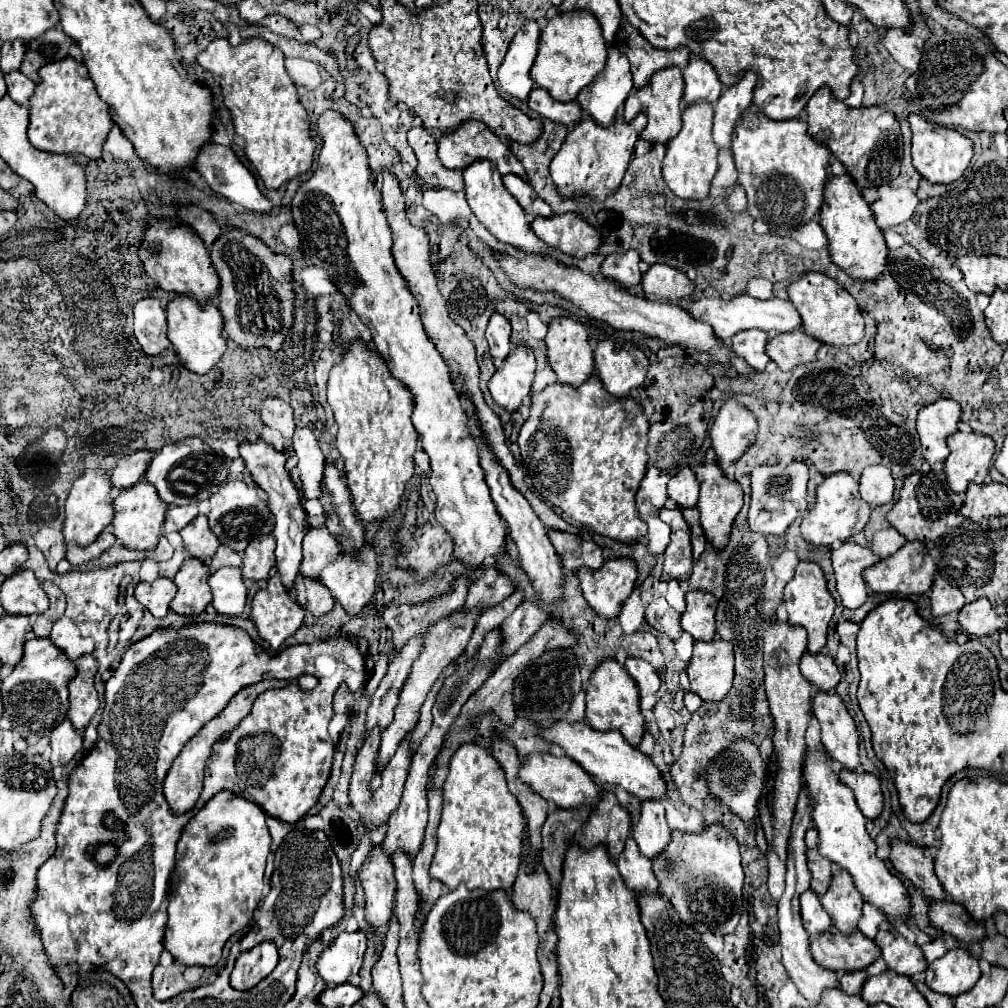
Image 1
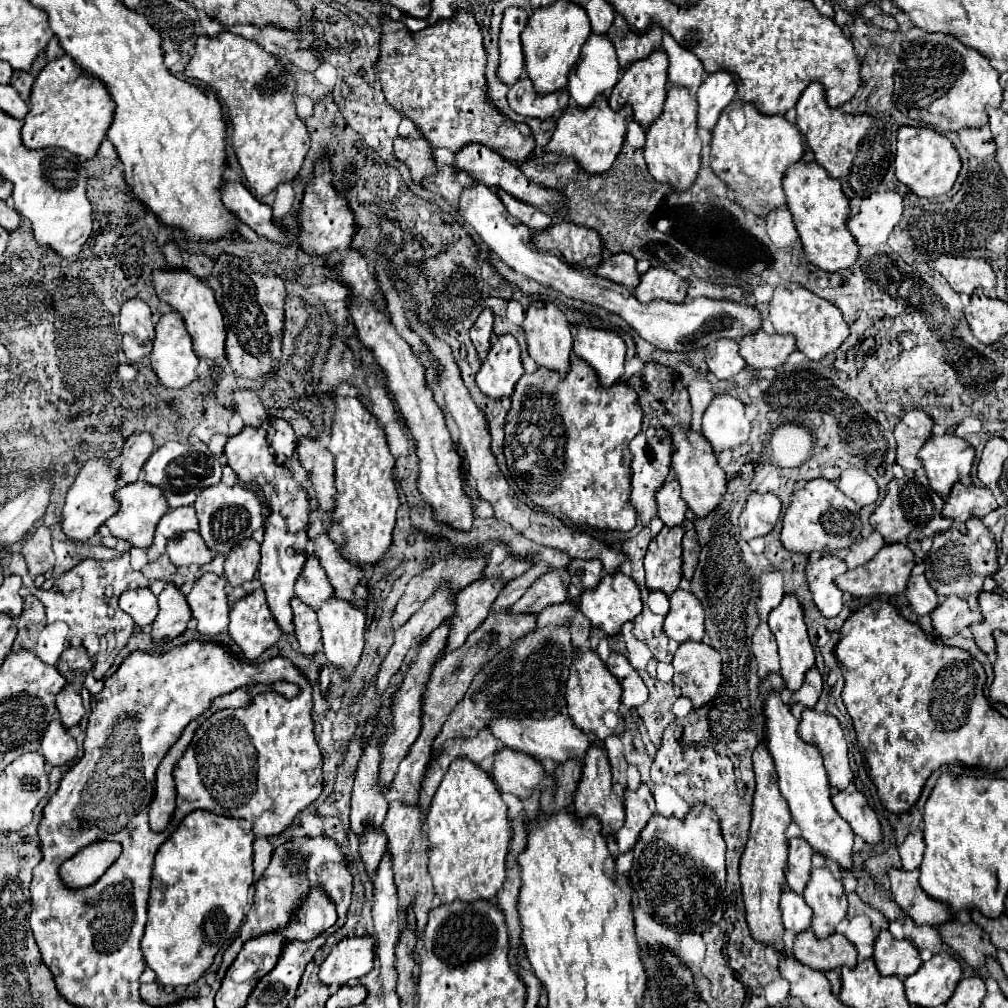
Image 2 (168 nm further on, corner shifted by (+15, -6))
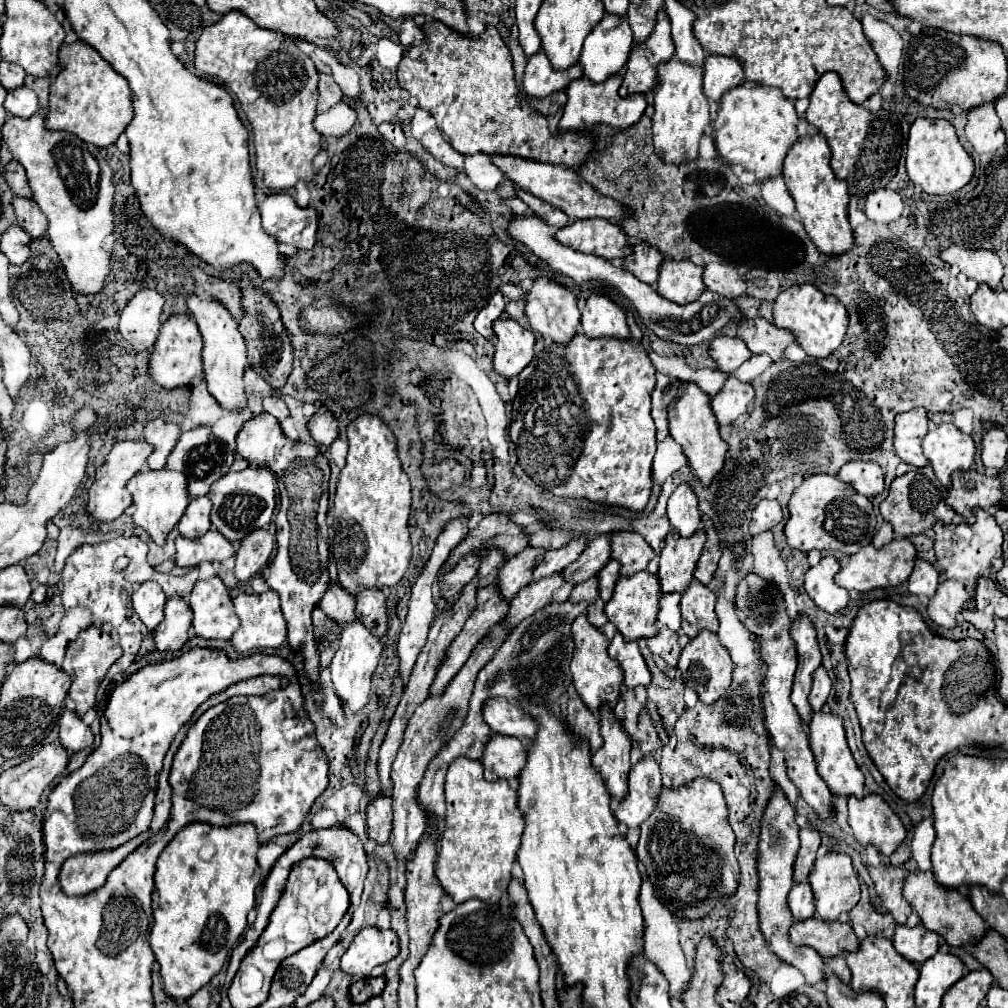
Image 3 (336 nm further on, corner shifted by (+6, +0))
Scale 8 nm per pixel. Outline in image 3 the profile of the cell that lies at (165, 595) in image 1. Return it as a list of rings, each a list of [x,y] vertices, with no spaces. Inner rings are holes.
[[[146,581],[132,593],[132,609],[138,613],[140,621],[150,631],[162,621],[164,603],[166,603],[166,595],[156,581]]]

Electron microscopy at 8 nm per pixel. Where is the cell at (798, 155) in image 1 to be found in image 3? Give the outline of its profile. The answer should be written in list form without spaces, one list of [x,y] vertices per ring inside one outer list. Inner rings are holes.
[[[736,87],[728,91],[718,105],[718,117],[712,123],[714,143],[728,165],[742,165],[748,171],[754,171],[756,181],[762,183],[776,175],[782,175],[782,161],[788,155],[788,149],[798,141],[798,115],[794,103],[782,97],[774,87]]]

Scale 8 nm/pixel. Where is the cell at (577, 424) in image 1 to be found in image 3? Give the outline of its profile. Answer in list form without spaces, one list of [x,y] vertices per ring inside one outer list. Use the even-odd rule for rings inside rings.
[[[576,335],[570,345],[554,345],[546,343],[540,357],[532,359],[532,363],[518,375],[520,379],[520,389],[518,395],[512,401],[512,423],[510,423],[510,439],[516,445],[516,455],[518,463],[524,469],[524,473],[538,483],[542,489],[556,497],[574,497],[574,499],[588,499],[592,503],[602,503],[602,505],[612,505],[612,507],[624,507],[632,511],[642,511],[648,503],[650,489],[652,489],[652,479],[650,479],[650,469],[652,469],[652,459],[656,453],[656,429],[654,421],[650,417],[650,393],[654,389],[654,377],[656,369],[648,359],[648,353],[642,345],[626,341],[586,341],[586,335]]]

